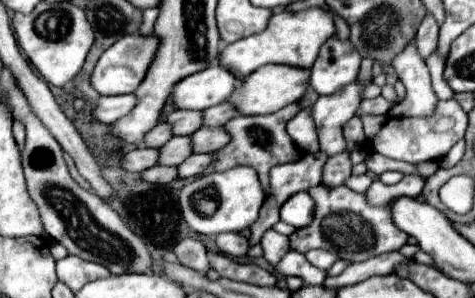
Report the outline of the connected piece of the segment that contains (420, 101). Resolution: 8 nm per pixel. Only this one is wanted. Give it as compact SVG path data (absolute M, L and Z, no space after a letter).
M415 39L393 59L393 67L397 77L405 83L407 95L405 99L391 109L393 117L415 117L415 115L431 115L437 103L437 95L431 89L431 79L423 57L417 51Z

